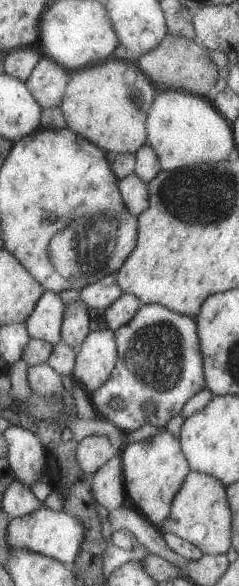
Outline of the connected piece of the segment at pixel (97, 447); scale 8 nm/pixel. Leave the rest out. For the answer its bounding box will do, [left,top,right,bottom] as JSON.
[75,435,119,474]

